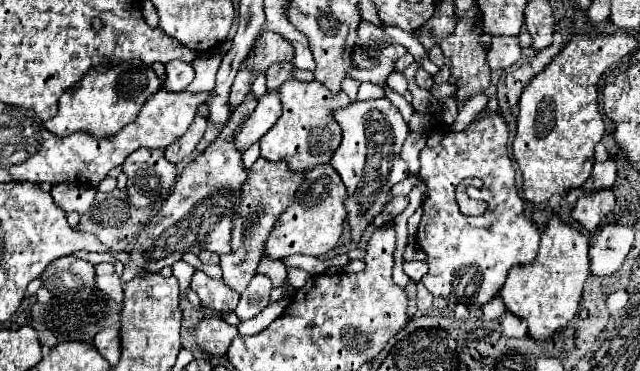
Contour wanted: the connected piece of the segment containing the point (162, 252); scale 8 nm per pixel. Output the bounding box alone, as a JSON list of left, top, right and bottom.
[122,90,258,282]

